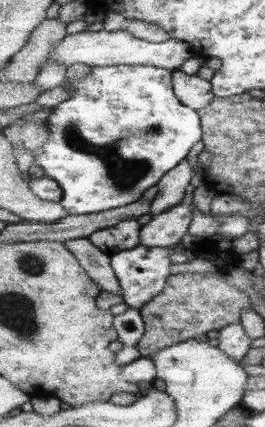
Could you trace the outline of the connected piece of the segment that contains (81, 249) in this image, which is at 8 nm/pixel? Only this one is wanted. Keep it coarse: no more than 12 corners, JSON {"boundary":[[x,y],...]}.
{"boundary":[[86,237],[65,244],[104,291],[124,295],[113,258]]}

